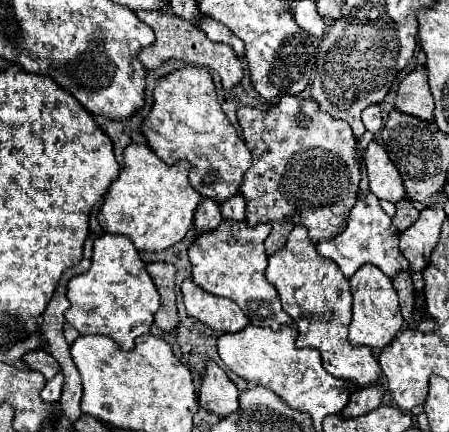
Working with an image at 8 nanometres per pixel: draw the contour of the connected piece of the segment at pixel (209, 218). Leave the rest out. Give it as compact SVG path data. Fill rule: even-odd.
M204 198L196 210L196 220L194 220L194 228L196 228L196 234L202 234L202 232L208 232L208 230L214 230L218 228L218 224L222 222L222 214L220 214L220 204L214 202L214 200L208 200Z

